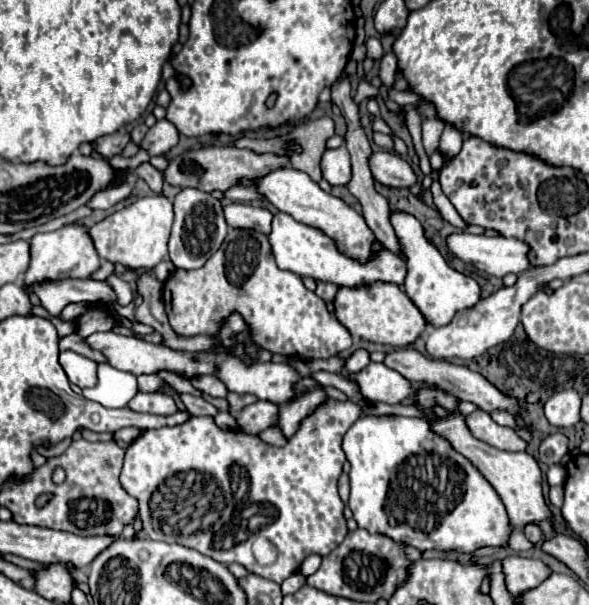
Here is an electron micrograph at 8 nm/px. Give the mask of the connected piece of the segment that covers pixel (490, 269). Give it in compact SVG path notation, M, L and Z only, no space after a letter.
M470 232L448 236L448 248L466 264L476 266L478 270L492 276L522 274L532 264L526 260L526 244L522 240L510 240L504 236L474 236Z

